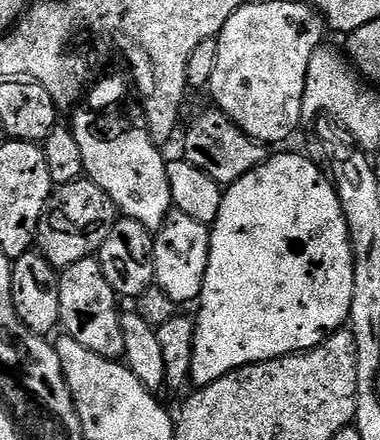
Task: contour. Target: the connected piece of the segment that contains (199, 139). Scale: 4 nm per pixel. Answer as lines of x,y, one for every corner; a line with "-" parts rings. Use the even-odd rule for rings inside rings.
219,109
204,111
201,115
196,115
192,119
192,124
184,131
184,151
182,157
194,169
202,169
206,177
214,177
214,181
221,185
227,185
246,177
250,169
266,162
265,144
259,143
257,139
252,139
226,113

